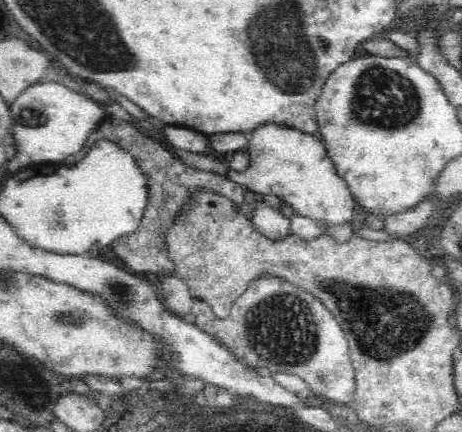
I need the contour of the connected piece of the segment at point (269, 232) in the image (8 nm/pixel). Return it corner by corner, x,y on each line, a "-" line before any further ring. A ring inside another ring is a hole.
262,200
257,202
251,221
261,236
273,242
285,240
290,235
289,218
282,214
280,208
273,208

